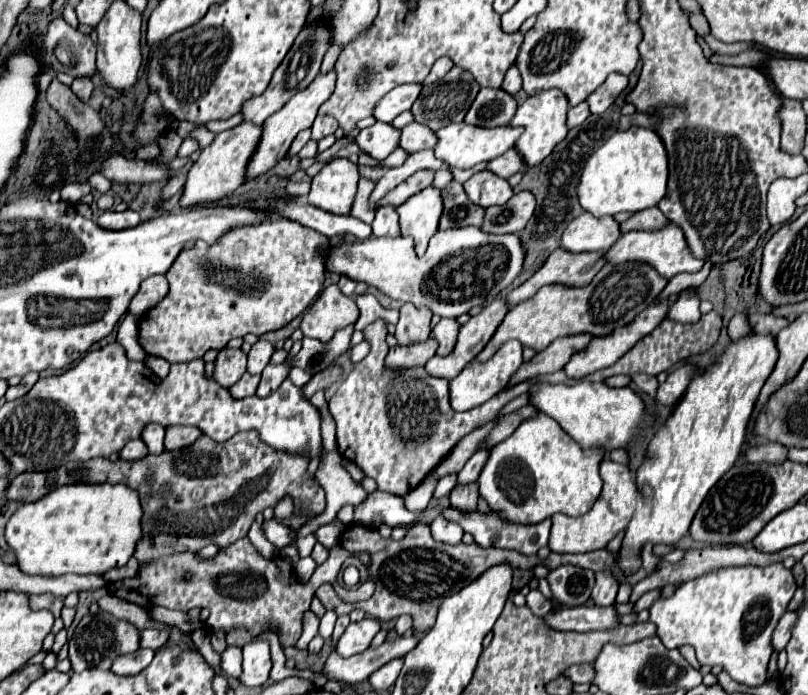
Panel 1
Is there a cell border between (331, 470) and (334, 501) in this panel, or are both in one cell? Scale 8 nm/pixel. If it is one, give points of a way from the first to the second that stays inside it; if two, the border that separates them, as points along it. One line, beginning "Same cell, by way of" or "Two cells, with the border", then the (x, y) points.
Same cell, by way of (332, 486)

